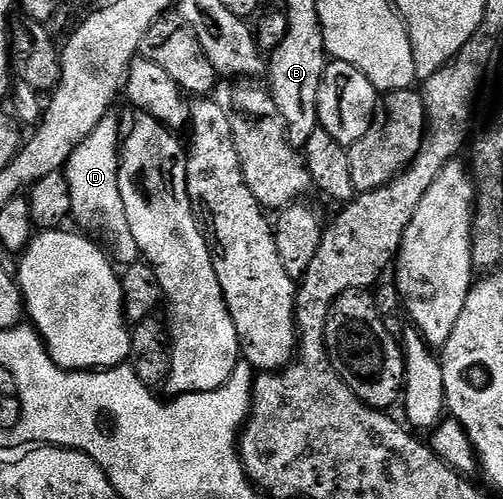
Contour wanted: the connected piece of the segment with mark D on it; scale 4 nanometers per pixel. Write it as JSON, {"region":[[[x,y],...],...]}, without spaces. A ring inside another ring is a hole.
{"region":[[[110,115],[103,118],[99,127],[95,127],[95,131],[91,131],[91,135],[87,135],[87,139],[79,143],[79,147],[75,147],[69,164],[65,166],[63,172],[71,187],[72,220],[74,222],[77,220],[82,225],[78,226],[85,231],[93,231],[89,229],[104,226],[117,244],[116,260],[122,266],[127,266],[133,265],[141,257],[141,252],[139,243],[135,243],[131,227],[127,223],[123,195],[119,191],[123,129],[117,126],[115,117]]]}

